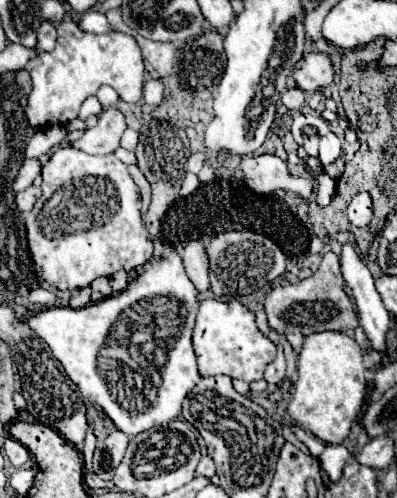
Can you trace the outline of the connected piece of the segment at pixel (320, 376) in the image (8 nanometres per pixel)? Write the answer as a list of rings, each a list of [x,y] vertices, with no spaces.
[[[315,333],[309,335],[299,353],[295,395],[287,405],[287,413],[299,427],[311,431],[325,443],[343,443],[361,413],[367,379],[363,351],[349,333]]]

